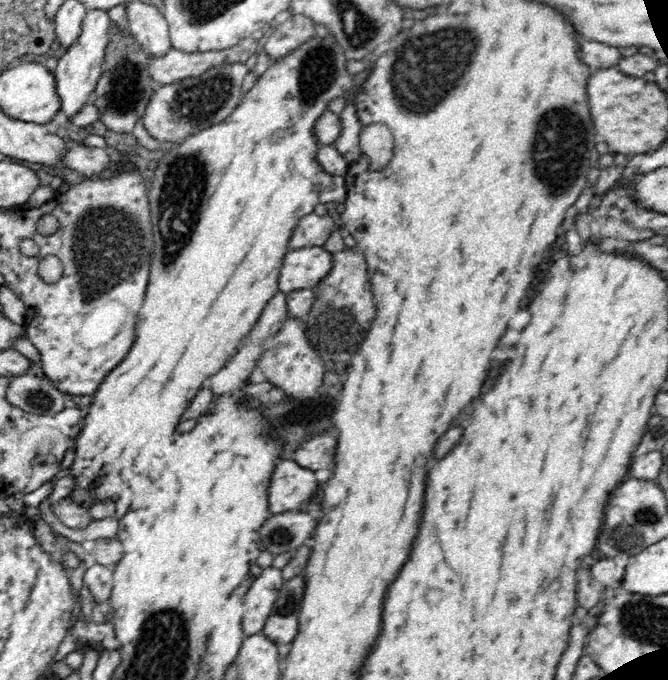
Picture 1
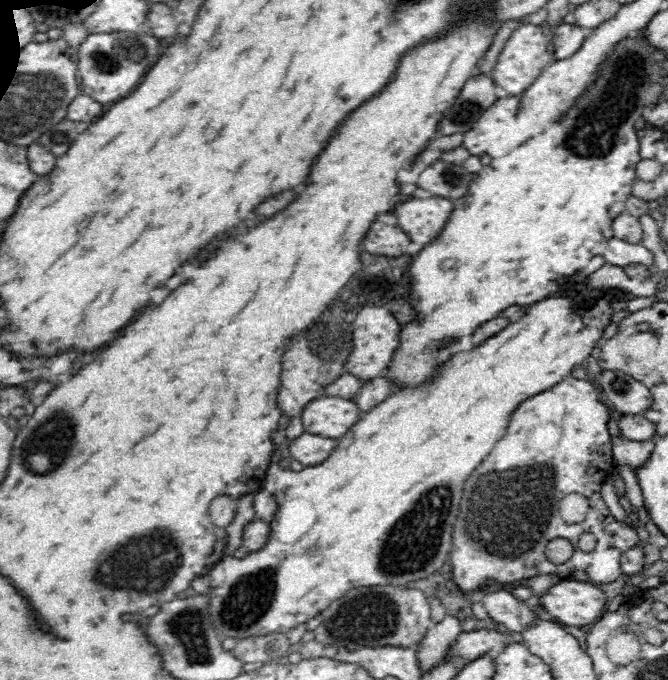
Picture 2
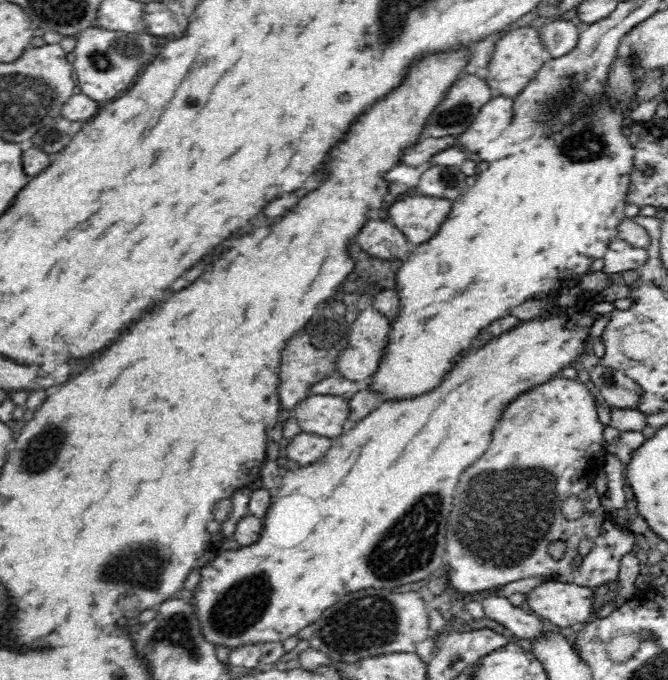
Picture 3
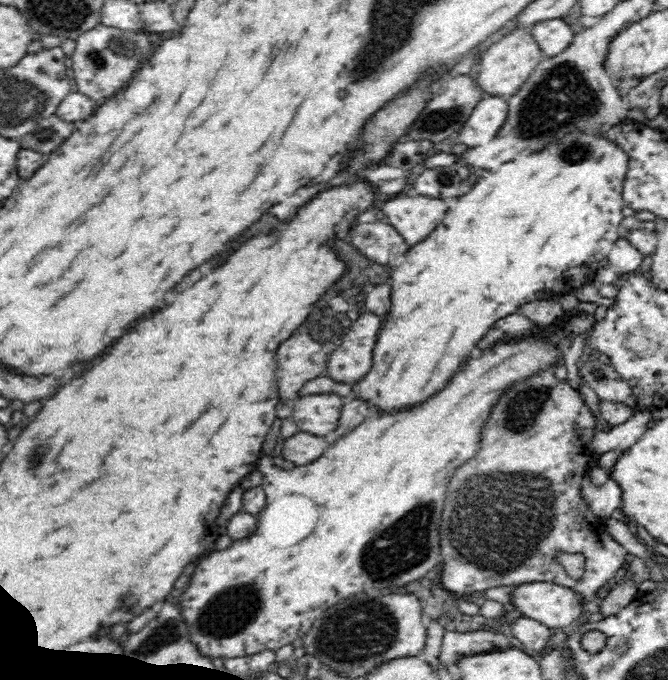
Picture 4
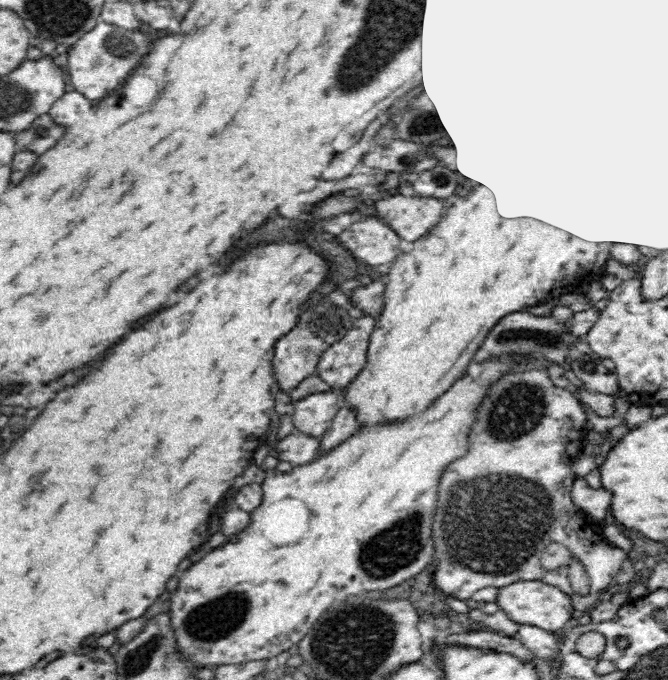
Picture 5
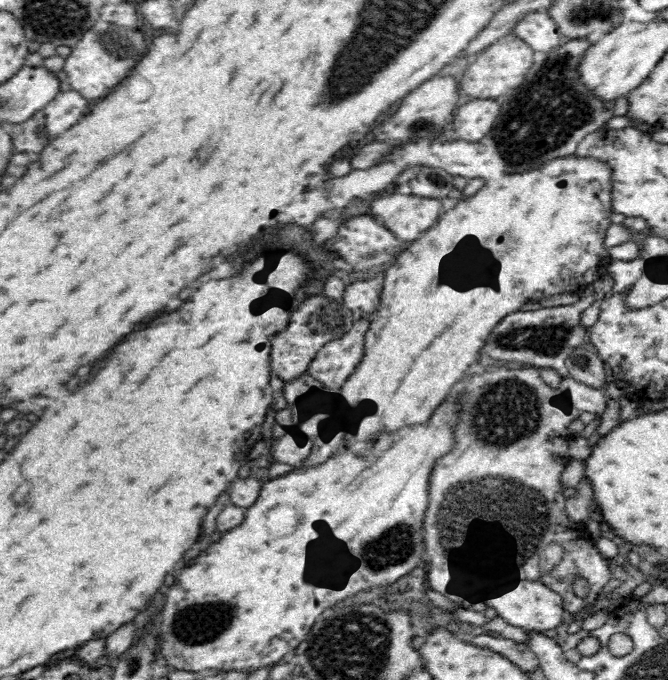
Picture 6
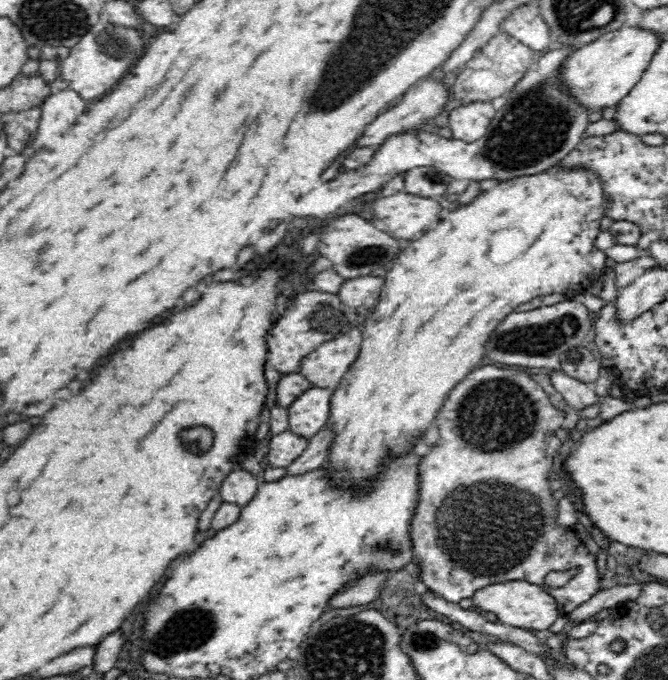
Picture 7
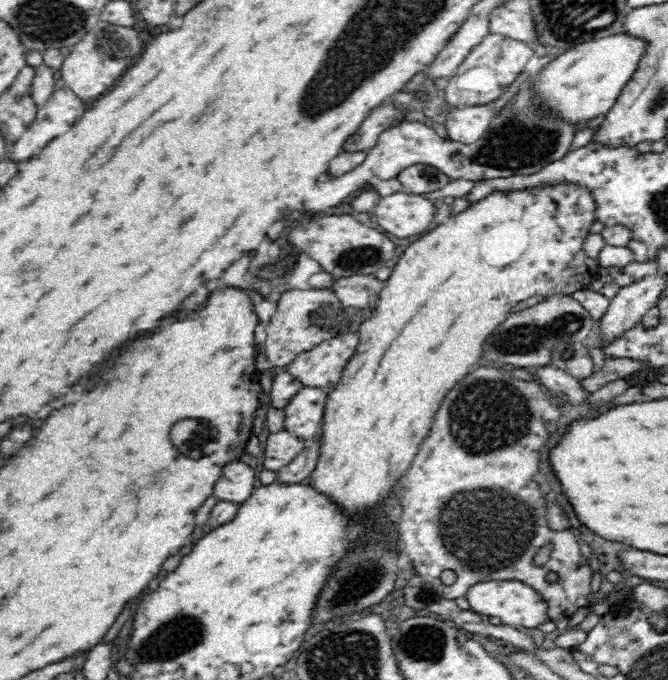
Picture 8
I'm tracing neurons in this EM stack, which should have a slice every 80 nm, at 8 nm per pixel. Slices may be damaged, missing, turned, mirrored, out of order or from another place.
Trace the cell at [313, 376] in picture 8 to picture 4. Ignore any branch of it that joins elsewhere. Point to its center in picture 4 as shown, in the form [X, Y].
[349, 363]

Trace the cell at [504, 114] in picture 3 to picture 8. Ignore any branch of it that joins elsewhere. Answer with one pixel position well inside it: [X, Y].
[466, 124]

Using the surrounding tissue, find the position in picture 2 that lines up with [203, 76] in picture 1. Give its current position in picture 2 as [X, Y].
[361, 633]

